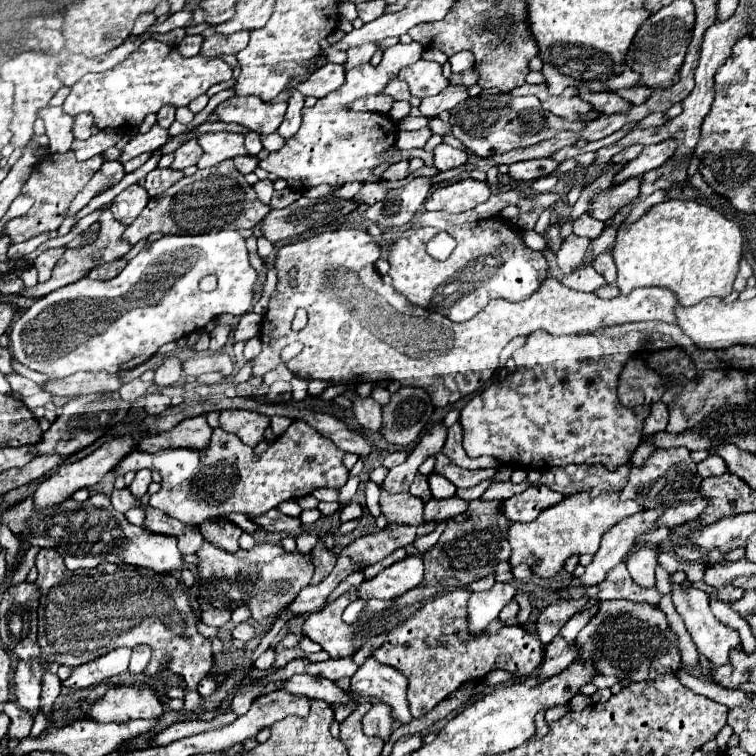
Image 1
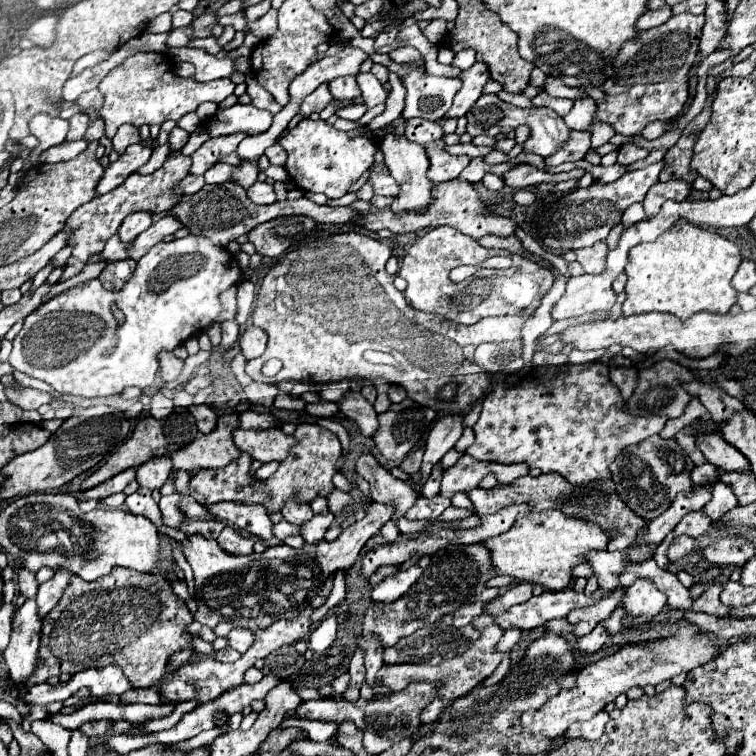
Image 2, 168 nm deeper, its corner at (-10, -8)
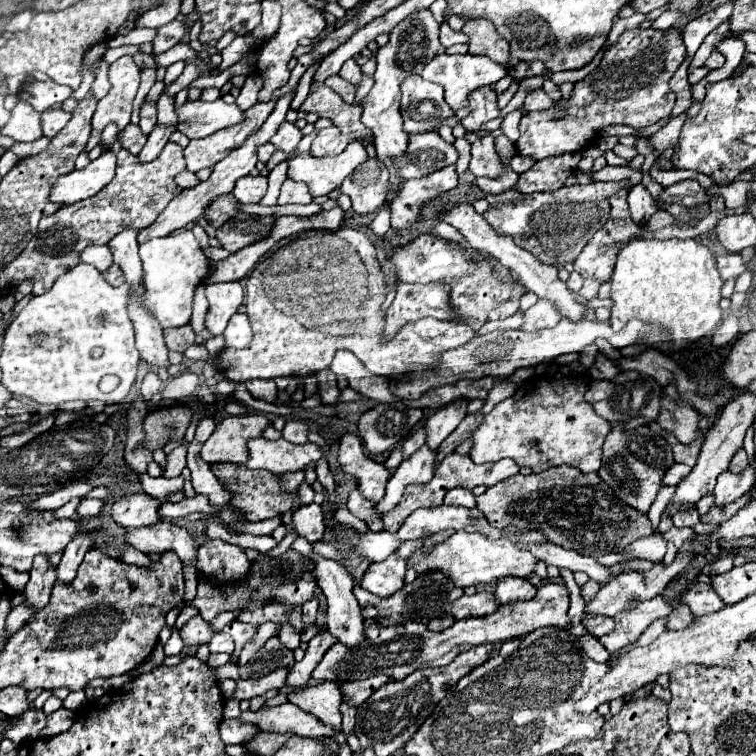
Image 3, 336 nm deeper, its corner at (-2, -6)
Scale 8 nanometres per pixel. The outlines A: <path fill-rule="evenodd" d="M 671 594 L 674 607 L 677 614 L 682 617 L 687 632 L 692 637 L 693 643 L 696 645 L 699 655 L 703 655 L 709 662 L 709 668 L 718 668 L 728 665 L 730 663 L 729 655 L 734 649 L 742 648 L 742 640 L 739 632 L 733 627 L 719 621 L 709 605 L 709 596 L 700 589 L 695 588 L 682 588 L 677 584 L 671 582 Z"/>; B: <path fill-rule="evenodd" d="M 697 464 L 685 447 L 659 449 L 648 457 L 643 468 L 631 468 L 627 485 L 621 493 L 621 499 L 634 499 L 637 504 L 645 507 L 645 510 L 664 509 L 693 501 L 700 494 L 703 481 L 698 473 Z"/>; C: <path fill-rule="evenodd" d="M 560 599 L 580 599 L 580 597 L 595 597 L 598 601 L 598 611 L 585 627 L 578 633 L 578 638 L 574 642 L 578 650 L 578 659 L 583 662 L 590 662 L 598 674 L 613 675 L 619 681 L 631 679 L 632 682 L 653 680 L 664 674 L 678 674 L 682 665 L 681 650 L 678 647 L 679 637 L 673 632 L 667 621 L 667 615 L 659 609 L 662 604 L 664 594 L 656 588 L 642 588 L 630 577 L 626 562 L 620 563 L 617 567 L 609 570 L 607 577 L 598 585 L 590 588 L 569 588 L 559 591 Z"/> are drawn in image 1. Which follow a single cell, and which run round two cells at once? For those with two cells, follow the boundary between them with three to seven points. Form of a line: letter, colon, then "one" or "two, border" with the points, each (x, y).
A: one
B: one
C: two, border (600, 601), (615, 598), (629, 599), (646, 601), (657, 606)

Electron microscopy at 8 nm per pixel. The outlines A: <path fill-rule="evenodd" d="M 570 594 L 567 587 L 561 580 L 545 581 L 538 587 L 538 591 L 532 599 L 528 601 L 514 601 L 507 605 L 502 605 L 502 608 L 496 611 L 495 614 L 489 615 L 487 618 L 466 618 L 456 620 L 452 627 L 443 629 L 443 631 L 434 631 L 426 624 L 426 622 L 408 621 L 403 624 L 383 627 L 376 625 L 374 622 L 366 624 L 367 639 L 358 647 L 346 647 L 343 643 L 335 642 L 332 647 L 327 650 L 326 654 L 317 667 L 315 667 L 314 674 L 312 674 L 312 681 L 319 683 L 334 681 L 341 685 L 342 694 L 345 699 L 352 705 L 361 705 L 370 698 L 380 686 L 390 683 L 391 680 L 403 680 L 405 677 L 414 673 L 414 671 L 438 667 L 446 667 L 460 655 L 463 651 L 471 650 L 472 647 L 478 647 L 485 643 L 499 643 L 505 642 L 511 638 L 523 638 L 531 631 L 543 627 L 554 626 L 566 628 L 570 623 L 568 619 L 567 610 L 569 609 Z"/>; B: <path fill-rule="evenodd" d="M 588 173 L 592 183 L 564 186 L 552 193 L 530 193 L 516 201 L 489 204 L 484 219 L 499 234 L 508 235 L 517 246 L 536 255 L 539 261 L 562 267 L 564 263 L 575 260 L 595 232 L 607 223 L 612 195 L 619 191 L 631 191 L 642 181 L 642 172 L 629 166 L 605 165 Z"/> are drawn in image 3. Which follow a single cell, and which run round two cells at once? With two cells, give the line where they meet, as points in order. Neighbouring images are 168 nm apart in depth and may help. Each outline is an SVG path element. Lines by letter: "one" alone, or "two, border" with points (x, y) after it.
A: two, border (391, 679), (388, 675), (378, 672), (365, 678), (351, 679), (339, 683)
B: two, border (592, 182), (626, 179), (633, 185)

